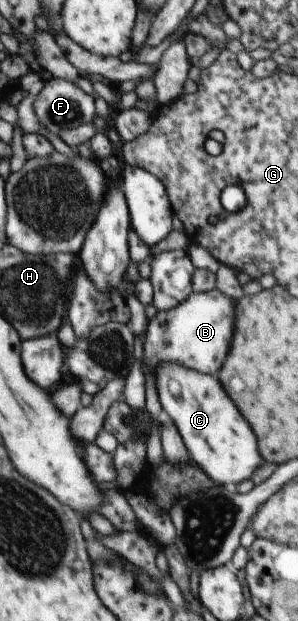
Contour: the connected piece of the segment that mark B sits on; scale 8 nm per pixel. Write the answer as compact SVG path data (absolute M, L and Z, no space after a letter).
M215 287L207 292L190 294L171 310L157 311L149 320L143 345L144 359L151 366L154 376L157 365L162 362L178 362L203 374L218 375L234 333L234 309L236 303Z

